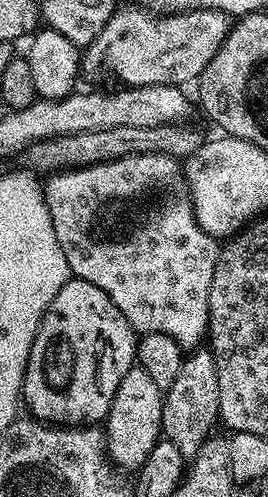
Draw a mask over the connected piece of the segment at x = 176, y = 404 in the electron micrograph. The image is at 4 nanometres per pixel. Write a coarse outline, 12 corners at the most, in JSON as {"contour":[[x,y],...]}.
{"contour":[[188,351],[163,397],[162,435],[185,458],[219,418],[217,362]]}

